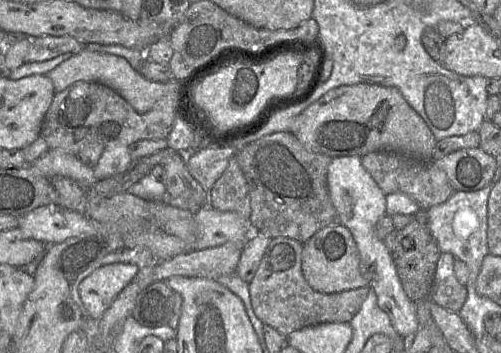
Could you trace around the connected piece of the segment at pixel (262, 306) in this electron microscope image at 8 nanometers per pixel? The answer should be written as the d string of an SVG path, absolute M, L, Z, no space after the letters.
M274 237L263 255L254 278L249 282L252 308L256 316L264 323L288 336L295 330L323 323L349 323L360 310L367 298L370 286L346 290L339 293L324 294L312 289L302 273L303 244L287 237Z

